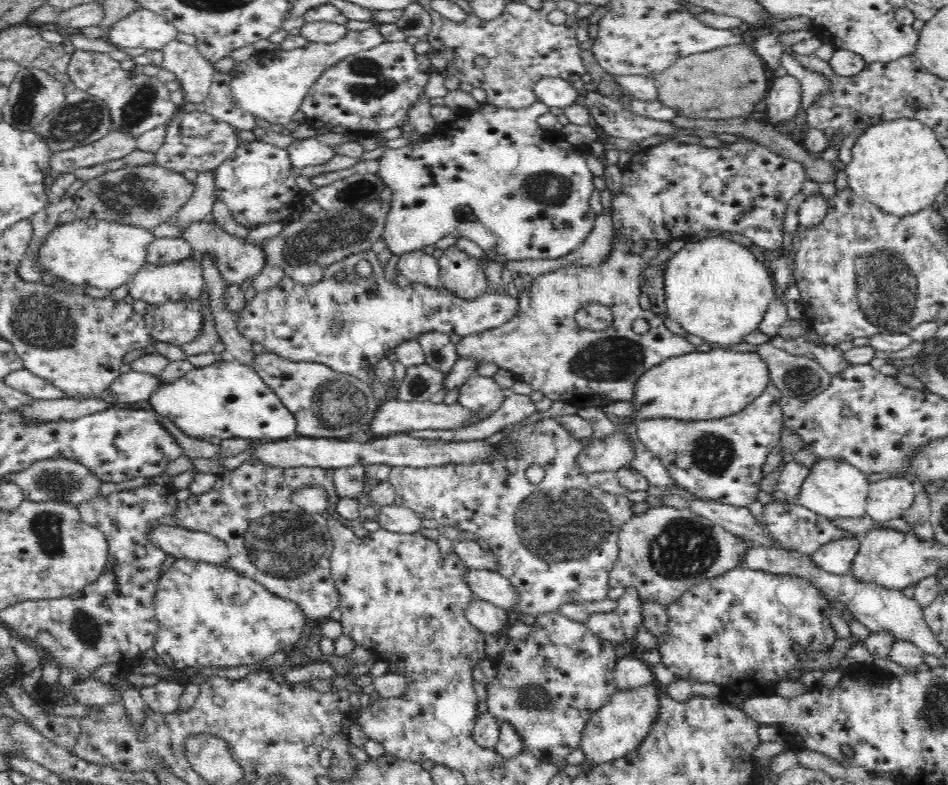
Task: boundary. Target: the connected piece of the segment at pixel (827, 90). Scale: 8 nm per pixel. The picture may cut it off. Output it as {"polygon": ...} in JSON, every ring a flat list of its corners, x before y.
{"polygon":[[788,52,782,54,780,58,781,65,787,70,787,73,800,80,800,104,798,110,807,111,815,102,835,94,835,86,823,72,817,70,808,70,798,60,788,55]]}

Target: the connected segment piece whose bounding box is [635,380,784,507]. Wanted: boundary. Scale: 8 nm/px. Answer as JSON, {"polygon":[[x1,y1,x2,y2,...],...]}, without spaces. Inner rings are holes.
{"polygon":[[771,381,762,394,752,399,740,412,724,418,679,421,650,419,637,422,636,438,668,469,679,486,700,498,733,507,745,507,758,500,762,466,784,427,783,408,779,400,783,392]]}

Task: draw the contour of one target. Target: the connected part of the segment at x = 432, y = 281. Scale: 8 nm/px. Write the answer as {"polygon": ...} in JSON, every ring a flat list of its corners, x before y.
{"polygon":[[416,250,400,255,397,268,410,282,423,284,435,289,446,289,442,280,439,261,430,254,424,254,423,250]]}

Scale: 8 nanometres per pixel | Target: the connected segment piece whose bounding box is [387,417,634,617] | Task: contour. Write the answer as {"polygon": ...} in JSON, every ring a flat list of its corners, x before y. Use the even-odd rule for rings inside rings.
{"polygon":[[546,417,539,421,528,423,510,431,498,444,494,445,495,450,488,459,477,459,476,461,450,462,448,464,438,464,434,466,392,466,390,468,388,483,392,485,395,494,395,504,414,510,416,514,424,519,434,519,441,525,453,526,458,530,468,530,474,532,478,537,484,538,489,544,489,548,498,557,501,567,498,573,504,575,519,590,521,601,519,602,520,614,538,615,548,614,560,608,561,604,584,603,588,601,603,599,607,597,610,590,608,585,609,572,615,562,616,538,622,525,634,514,631,509,632,502,624,496,606,492,588,483,587,473,581,470,578,460,583,452,584,444,576,438,560,421,556,418],[533,464,542,466,545,472,544,479,538,483,532,483,526,477,526,469]]}

